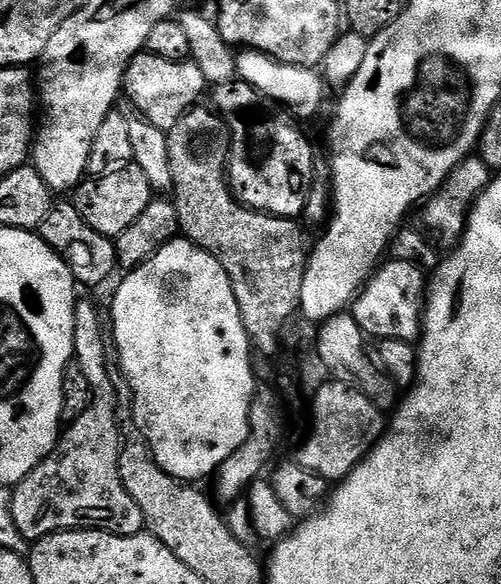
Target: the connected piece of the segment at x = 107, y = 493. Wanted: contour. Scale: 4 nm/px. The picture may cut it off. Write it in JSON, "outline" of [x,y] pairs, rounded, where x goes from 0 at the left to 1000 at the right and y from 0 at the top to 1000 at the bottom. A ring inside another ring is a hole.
{"outline":[[[168,512],[154,519],[148,538],[148,616],[164,627],[180,652],[180,695],[172,695],[172,709],[164,709],[164,716],[142,721],[126,735],[112,757],[112,769],[66,808],[52,812],[52,818],[44,818],[44,825],[20,842],[28,901],[58,928],[146,904],[194,904],[198,911],[218,911],[230,918],[265,918],[289,909],[283,873],[275,873],[275,860],[267,860],[267,853],[251,846],[236,812],[244,726],[232,717],[232,663],[224,659],[220,620],[212,613],[212,562],[210,557],[208,562],[200,557],[200,541],[192,536],[190,524]]]}

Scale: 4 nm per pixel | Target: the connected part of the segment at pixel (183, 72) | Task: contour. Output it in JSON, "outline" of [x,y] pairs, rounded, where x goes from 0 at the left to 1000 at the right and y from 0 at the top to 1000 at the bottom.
{"outline":[[[283,87],[273,92],[248,122],[246,163],[273,185],[277,197],[297,205],[309,219],[337,226],[381,185],[393,183],[399,163],[411,152],[403,122],[381,101],[333,103]]]}

